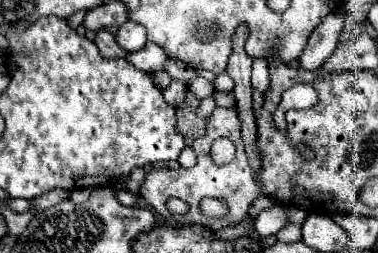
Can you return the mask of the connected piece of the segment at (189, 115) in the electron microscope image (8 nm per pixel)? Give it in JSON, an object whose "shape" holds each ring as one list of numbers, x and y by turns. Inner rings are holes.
{"shape":[[188,94,184,104,178,106,178,132,182,136,192,136,192,138,198,138,204,134,204,126,206,126,206,120,198,118,196,116,196,108,198,108,198,100]]}

